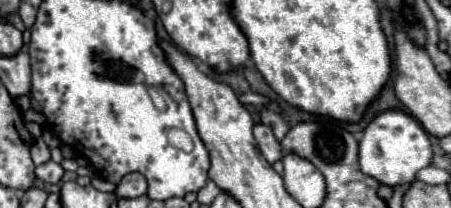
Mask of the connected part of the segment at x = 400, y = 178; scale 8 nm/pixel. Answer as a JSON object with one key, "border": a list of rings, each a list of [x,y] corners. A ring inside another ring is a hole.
{"border":[[[387,109],[375,115],[363,131],[363,139],[359,141],[359,165],[361,171],[375,177],[385,185],[403,185],[411,183],[419,169],[431,163],[431,141],[427,131],[421,127],[417,119],[399,109]]]}

